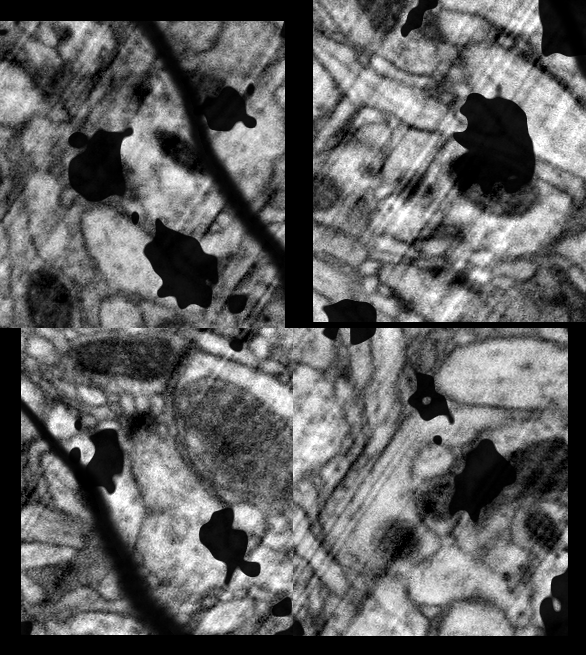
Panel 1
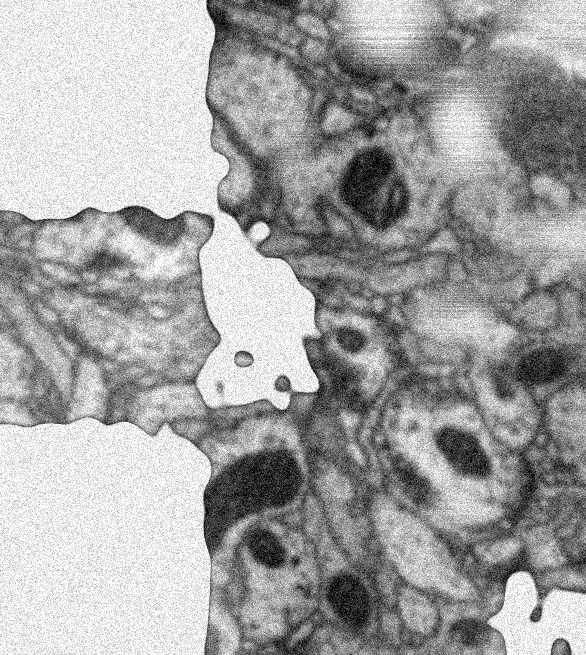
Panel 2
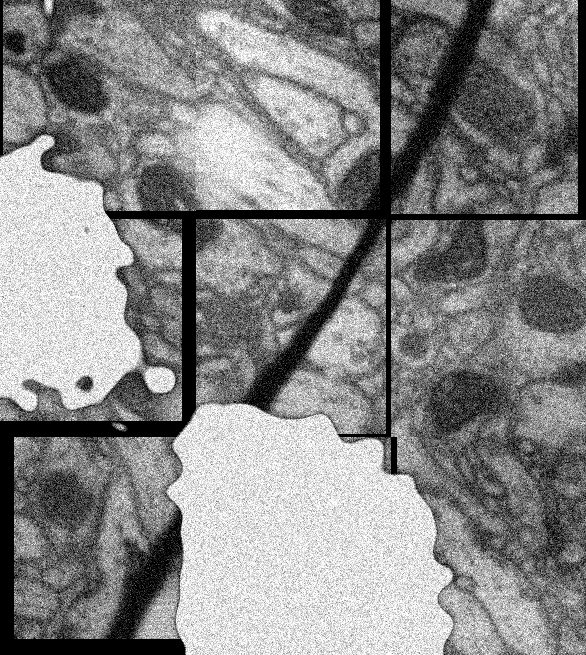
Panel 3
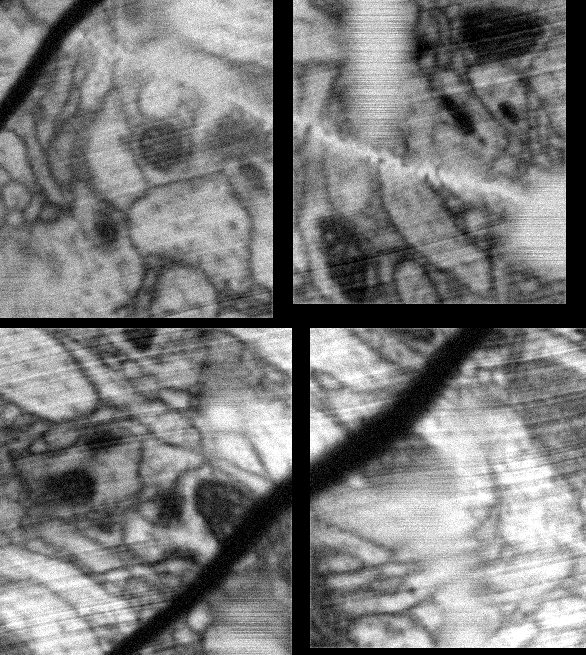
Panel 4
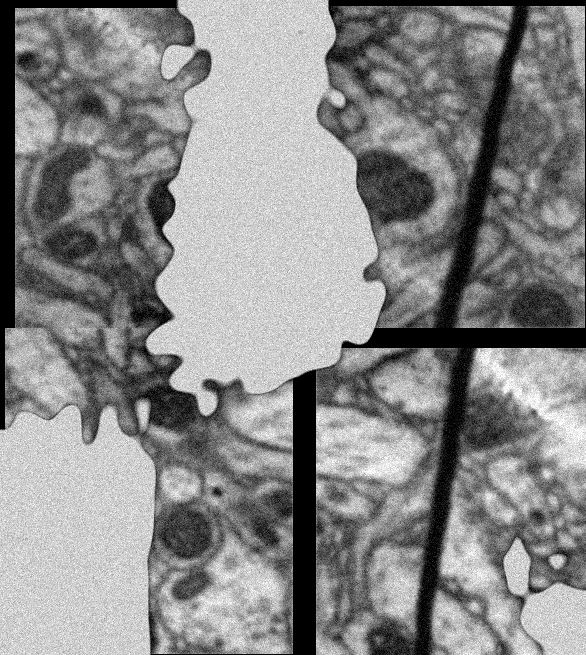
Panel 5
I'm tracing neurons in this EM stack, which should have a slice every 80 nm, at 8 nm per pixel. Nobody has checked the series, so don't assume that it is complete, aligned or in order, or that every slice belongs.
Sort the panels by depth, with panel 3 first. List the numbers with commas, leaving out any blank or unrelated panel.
3, 5, 4, 1, 2

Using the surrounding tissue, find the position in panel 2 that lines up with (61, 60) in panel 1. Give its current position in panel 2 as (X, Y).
(353, 366)

